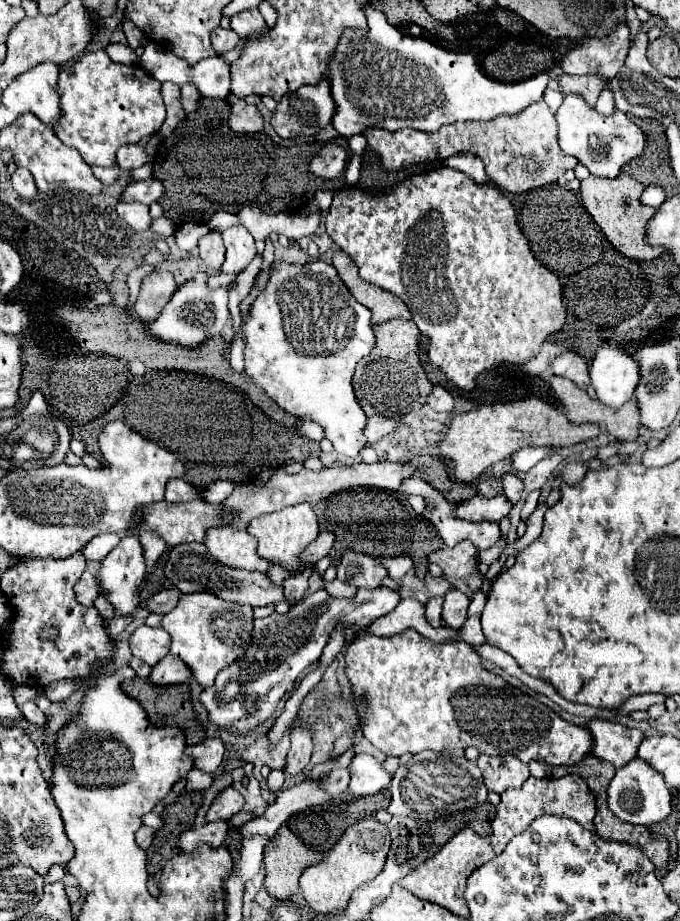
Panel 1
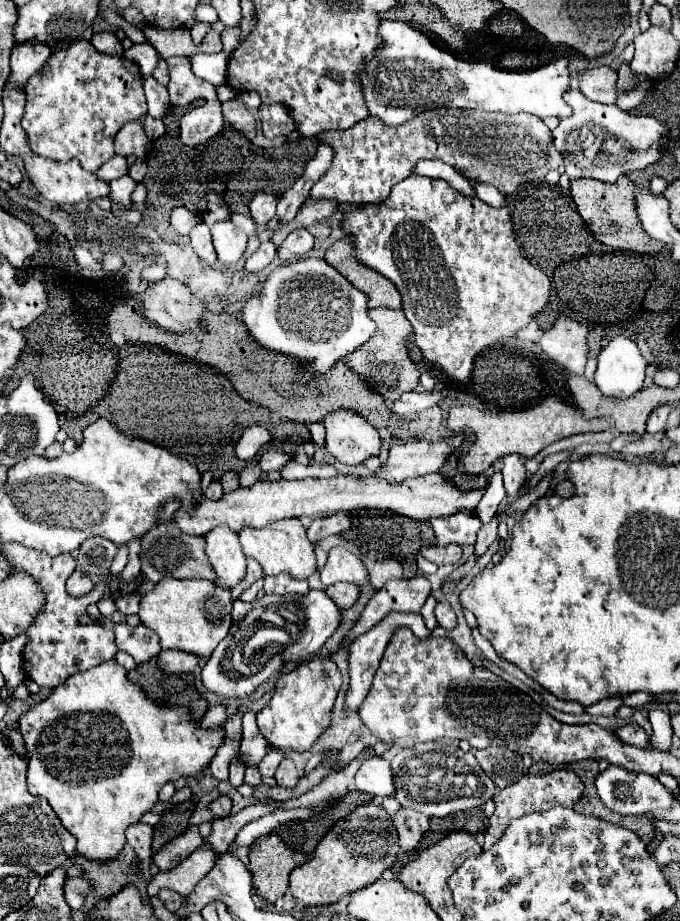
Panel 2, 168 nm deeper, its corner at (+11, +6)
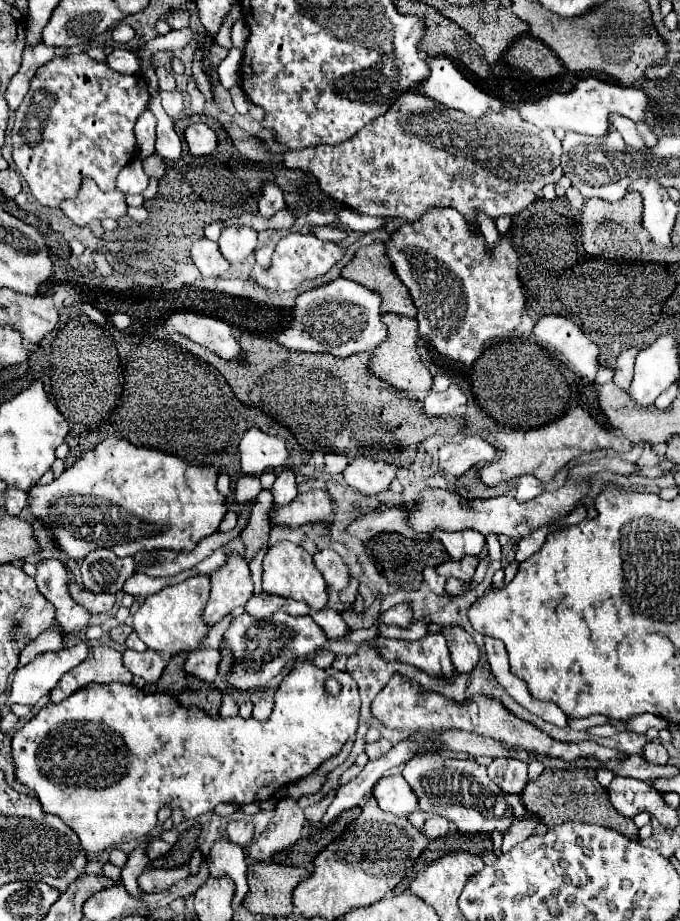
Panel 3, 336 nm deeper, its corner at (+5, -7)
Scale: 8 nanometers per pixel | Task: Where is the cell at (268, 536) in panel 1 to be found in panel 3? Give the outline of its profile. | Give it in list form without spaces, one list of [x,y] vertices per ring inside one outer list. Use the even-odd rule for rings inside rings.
[[[278,542],[266,550],[264,562],[262,562],[264,574],[262,574],[262,586],[266,592],[282,596],[282,598],[294,598],[304,600],[312,608],[324,608],[326,606],[326,582],[322,574],[318,574],[312,556],[298,544],[292,542]]]

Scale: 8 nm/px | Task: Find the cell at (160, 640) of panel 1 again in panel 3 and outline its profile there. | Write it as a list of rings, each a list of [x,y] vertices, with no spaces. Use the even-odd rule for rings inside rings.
[[[126,650],[124,652],[124,666],[136,674],[142,676],[148,684],[158,682],[164,666],[166,666],[166,658],[154,650],[146,650],[146,652],[136,652],[136,650]]]

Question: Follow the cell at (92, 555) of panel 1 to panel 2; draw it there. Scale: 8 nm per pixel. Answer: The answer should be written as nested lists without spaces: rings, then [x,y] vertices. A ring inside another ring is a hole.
[[[90,537],[78,549],[78,567],[88,575],[108,575],[108,569],[118,553],[118,545],[102,537]]]

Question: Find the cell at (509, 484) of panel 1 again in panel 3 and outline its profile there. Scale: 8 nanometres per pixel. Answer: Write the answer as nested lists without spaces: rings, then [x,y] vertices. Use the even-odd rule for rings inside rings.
[[[526,474],[526,476],[520,476],[516,480],[516,500],[518,502],[528,502],[532,498],[536,498],[538,494],[544,492],[544,486],[538,478]]]

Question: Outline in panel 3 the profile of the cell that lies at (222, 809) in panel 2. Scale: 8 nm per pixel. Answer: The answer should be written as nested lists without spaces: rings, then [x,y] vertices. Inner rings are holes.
[[[232,820],[226,826],[226,834],[230,838],[230,842],[238,844],[238,846],[246,846],[252,840],[254,834],[254,826],[250,822],[242,822],[242,820]]]

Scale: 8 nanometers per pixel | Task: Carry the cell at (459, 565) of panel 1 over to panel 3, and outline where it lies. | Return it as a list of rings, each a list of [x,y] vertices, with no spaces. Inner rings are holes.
[[[466,556],[462,560],[448,560],[440,566],[436,566],[436,572],[444,578],[454,576],[454,578],[460,578],[460,580],[470,580],[476,572],[476,566],[478,566],[478,558]]]

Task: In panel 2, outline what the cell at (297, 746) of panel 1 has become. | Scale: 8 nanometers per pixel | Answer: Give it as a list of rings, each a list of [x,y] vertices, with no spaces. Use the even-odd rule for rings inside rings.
[[[284,759],[284,761],[280,763],[274,779],[276,779],[276,783],[278,783],[280,787],[286,787],[286,789],[296,787],[296,785],[298,785],[298,773],[296,773],[294,763],[292,763],[290,759]]]

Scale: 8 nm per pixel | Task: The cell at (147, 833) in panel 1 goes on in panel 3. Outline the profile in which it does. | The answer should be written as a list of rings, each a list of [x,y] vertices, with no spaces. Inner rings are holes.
[[[152,838],[148,844],[146,844],[146,856],[150,858],[150,860],[154,860],[154,858],[158,858],[158,856],[164,856],[166,852],[170,850],[170,844],[166,844],[164,840],[160,840],[160,838]]]

